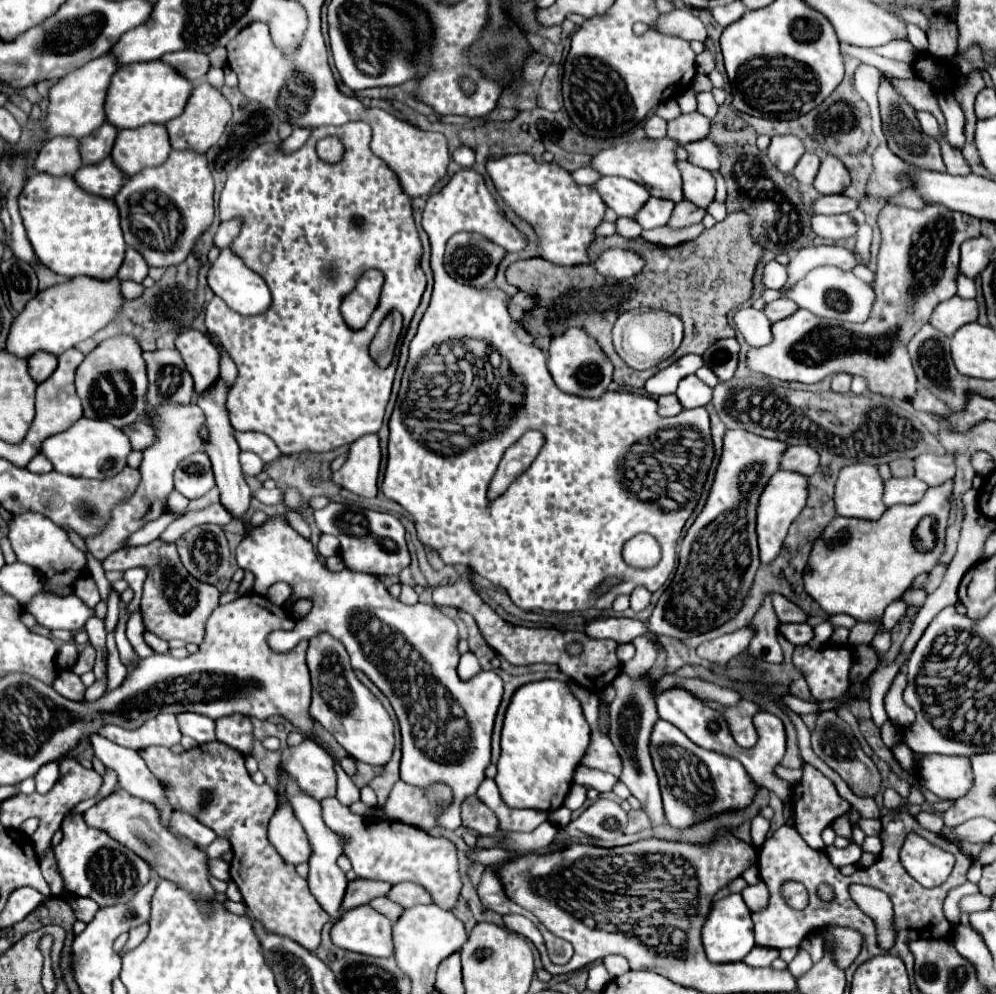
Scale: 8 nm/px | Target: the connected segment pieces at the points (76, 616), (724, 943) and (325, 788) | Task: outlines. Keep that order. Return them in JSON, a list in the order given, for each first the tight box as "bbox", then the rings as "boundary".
[{"bbox":[24,593,94,631],"boundary":[[[38,593],[24,611],[32,613],[36,621],[46,629],[80,631],[86,621],[94,617],[94,609],[84,605],[76,595],[60,597],[52,593]]]},{"bbox":[702,893,754,963],"boundary":[[[732,893],[712,905],[712,911],[702,927],[702,945],[708,961],[712,963],[742,961],[750,953],[750,949],[754,947],[754,931],[752,931],[750,909],[742,901],[742,895]]]},{"bbox":[280,737,336,801],"boundary":[[[306,737],[300,745],[286,747],[282,751],[280,765],[298,781],[306,793],[318,801],[336,795],[334,759],[314,739]]]}]

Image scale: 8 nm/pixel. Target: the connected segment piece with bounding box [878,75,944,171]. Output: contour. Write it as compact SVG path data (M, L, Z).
M884 75L880 79L878 101L880 101L880 115L882 115L888 147L894 151L894 155L900 155L900 159L904 159L904 163L912 163L912 167L918 167L918 169L936 171L936 167L938 167L938 171L940 169L944 171L940 143L936 139L932 139L930 135L924 135L924 131L920 131L920 125L918 125L914 109L892 89L892 85L886 81Z

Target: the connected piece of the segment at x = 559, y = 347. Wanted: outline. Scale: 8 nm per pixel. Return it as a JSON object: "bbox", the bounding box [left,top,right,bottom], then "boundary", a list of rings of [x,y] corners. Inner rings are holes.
{"bbox":[548,327,612,399],"boundary":[[[572,327],[564,335],[552,339],[548,353],[550,353],[548,371],[554,377],[554,383],[570,395],[578,395],[578,397],[586,397],[586,399],[598,399],[604,395],[604,391],[612,383],[610,359],[604,355],[604,351],[598,347],[598,343],[590,335],[586,335],[582,329]]]}

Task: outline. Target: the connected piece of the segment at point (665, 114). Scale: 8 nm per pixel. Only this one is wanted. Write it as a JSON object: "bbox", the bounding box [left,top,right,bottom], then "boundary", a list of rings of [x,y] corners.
{"bbox":[656,101,680,121],"boundary":[[[664,101],[664,103],[658,105],[656,115],[660,115],[666,121],[672,121],[672,119],[676,119],[680,115],[680,107],[678,107],[676,101]]]}

